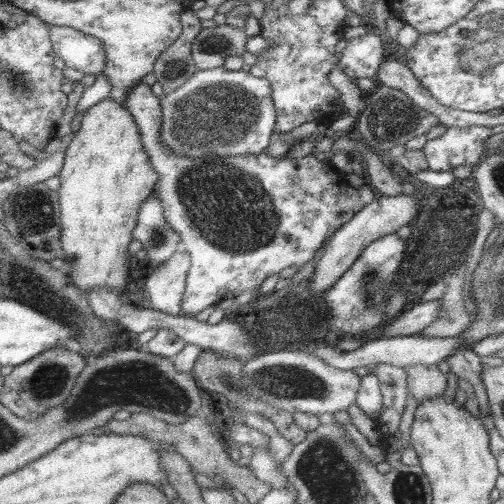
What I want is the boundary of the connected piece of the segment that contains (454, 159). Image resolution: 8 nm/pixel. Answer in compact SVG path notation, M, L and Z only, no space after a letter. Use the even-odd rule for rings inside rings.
M485 126L448 127L440 137L428 139L425 152L429 169L436 172L450 172L458 166L476 165L484 157L484 141L492 134L492 129Z

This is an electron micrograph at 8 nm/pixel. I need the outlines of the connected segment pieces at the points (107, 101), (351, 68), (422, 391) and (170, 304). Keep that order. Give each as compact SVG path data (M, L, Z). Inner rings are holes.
M109 96L87 108L79 131L65 150L60 180L61 187L57 190L61 211L60 244L66 255L63 263L70 265L70 282L83 292L92 288L106 288L120 294L130 278L130 264L134 258L128 256L128 247L134 240L132 230L136 228L140 206L144 200L148 200L159 182L159 176L142 144L139 126L123 104Z
M369 32L346 43L338 64L354 80L375 78L388 52L384 37Z
M411 364L405 366L407 372L407 387L416 401L420 404L423 400L437 396L444 396L448 383L437 364Z
M181 248L166 262L166 266L150 272L145 292L154 310L182 314L179 302L187 286L190 266L190 255Z

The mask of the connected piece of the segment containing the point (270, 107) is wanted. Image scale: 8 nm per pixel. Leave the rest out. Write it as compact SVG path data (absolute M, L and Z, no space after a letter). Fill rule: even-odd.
M224 65L197 69L180 88L159 97L162 107L160 140L165 148L187 158L256 155L267 150L276 136L277 112L271 97L268 79L254 76L250 71L228 70Z

